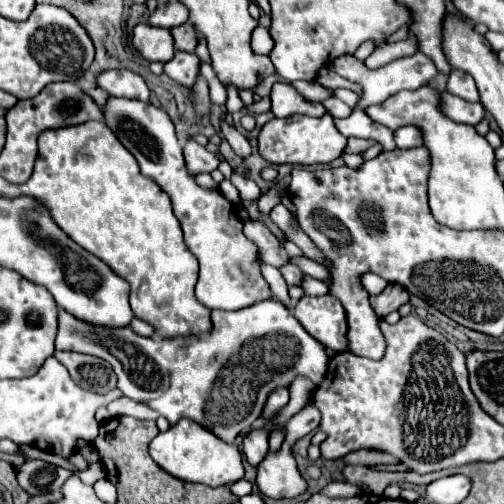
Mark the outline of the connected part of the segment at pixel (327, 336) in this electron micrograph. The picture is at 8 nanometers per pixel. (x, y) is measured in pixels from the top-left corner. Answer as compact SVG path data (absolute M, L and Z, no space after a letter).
M302 296L292 314L304 330L326 348L332 348L334 352L346 350L346 312L334 296Z

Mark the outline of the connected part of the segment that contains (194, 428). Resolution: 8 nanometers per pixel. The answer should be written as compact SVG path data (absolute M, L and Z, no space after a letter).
M182 418L180 422L170 426L166 432L160 432L150 444L150 456L160 468L164 468L172 476L186 482L222 486L222 484L232 484L244 476L242 454L238 446L220 440L216 434L204 430L200 424L188 418Z

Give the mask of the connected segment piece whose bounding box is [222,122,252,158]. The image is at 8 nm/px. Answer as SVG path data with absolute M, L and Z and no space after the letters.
M222 122L222 134L224 134L224 138L228 140L228 144L232 146L232 150L234 150L240 158L248 158L248 156L250 156L250 152L252 152L250 142L248 142L236 128L232 128L232 126L228 126L226 122Z

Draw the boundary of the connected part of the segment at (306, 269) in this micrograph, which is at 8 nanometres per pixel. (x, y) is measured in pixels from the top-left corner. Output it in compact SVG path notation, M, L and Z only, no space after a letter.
M300 256L300 258L290 258L292 264L296 264L304 274L312 276L312 278L318 278L318 280L328 280L328 272L326 268L322 268L318 262L306 258L306 256Z

